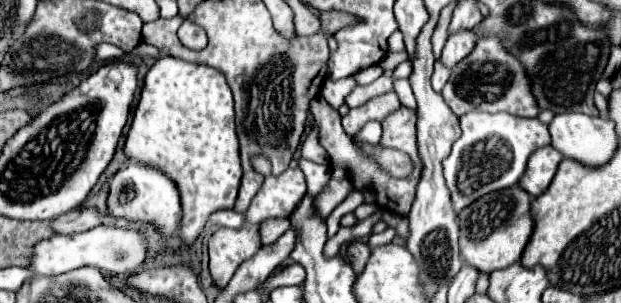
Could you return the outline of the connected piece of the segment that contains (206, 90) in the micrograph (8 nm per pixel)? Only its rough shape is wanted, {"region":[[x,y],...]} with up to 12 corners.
{"region":[[162,56],[130,160],[174,180],[188,246],[242,178],[222,72]]}

